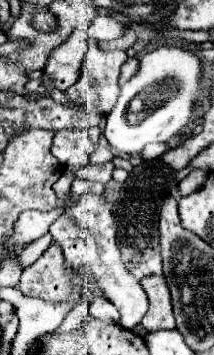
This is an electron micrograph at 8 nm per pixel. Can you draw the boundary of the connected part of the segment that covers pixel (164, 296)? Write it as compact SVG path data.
M147 276L141 280L143 290L149 296L149 312L141 320L141 324L147 328L147 332L155 332L161 328L175 328L173 318L173 304L171 304L171 292L165 284L165 276Z

